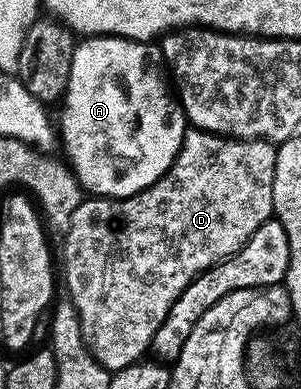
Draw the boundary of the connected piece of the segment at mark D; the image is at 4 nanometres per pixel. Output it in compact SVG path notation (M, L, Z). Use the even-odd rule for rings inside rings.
M186 128L183 143L175 155L173 165L154 185L139 191L130 197L120 199L82 199L79 207L75 207L75 215L71 215L71 223L64 230L65 237L65 285L69 288L68 296L79 315L79 327L83 331L83 339L93 352L93 357L105 369L116 371L135 365L150 352L155 331L167 319L167 311L183 295L185 288L201 273L207 272L213 265L226 261L235 251L239 251L259 231L264 221L273 217L273 188L275 187L275 159L277 145L272 141L241 141L237 137L220 137L218 133L208 133L202 129Z

